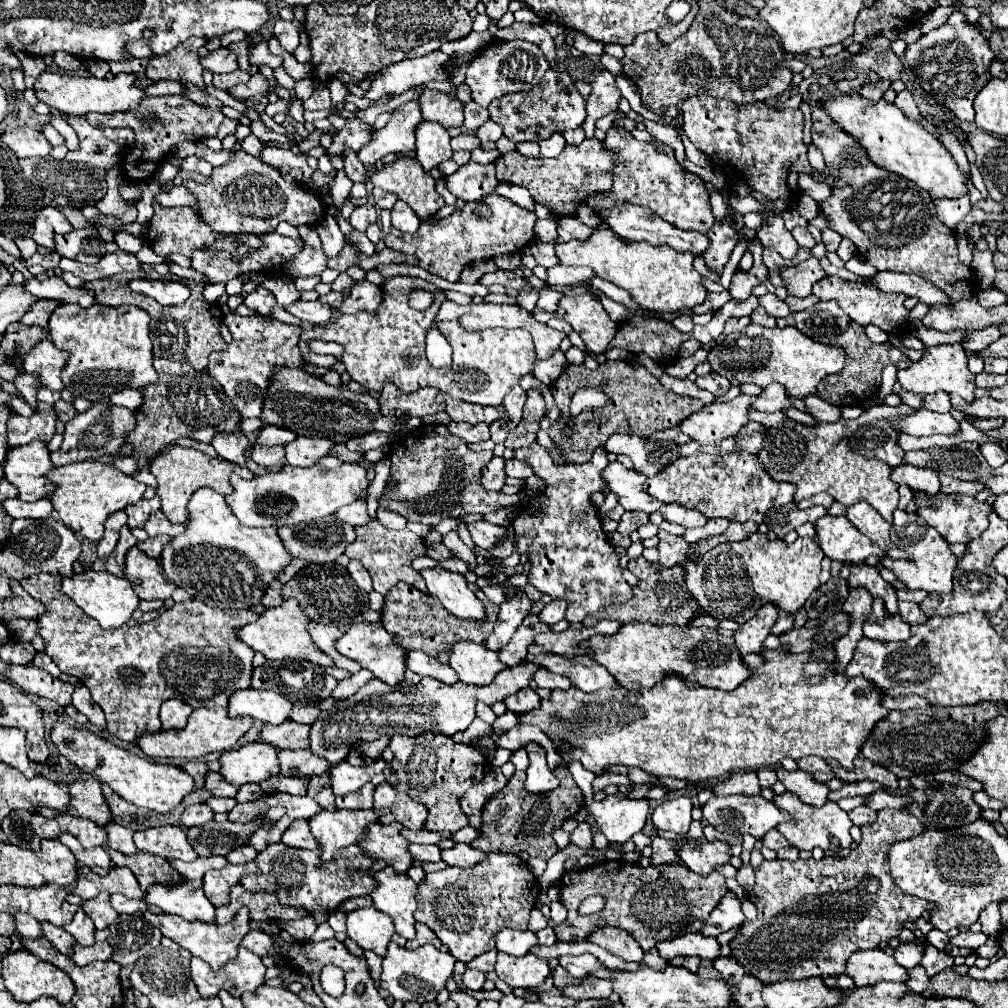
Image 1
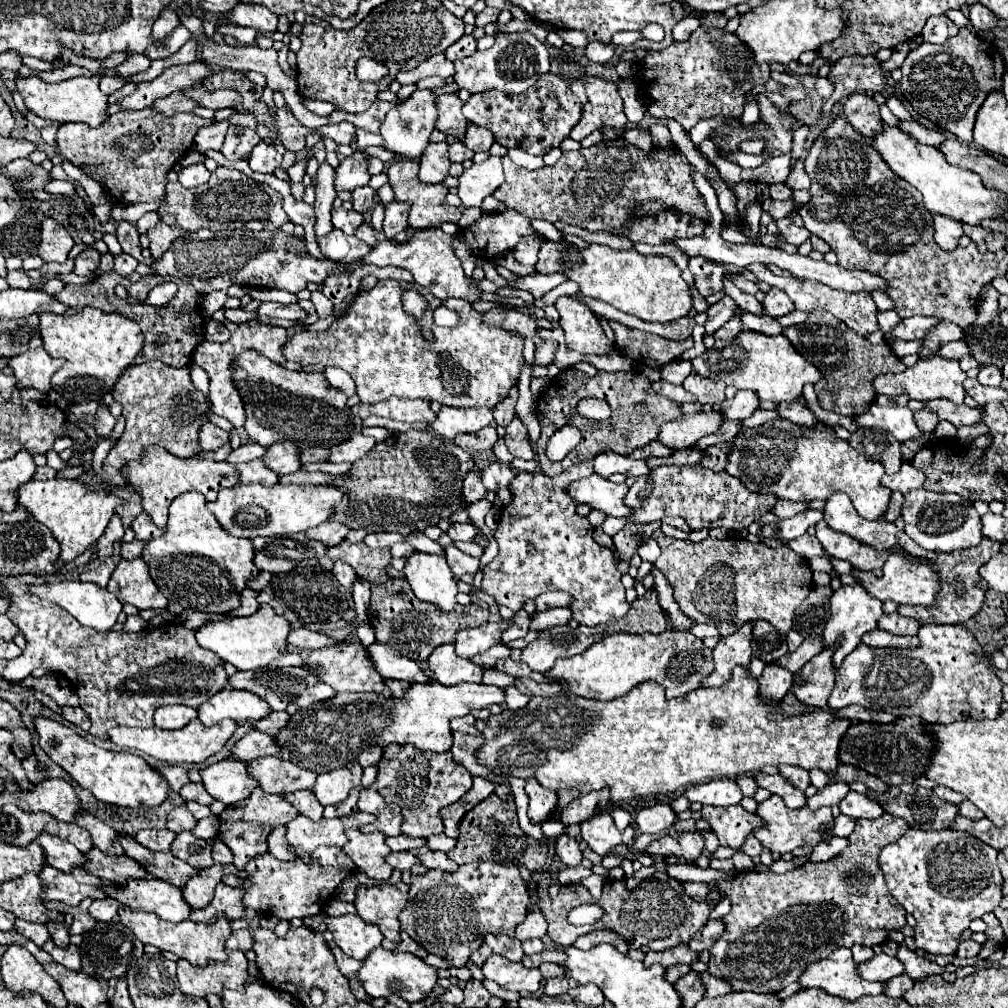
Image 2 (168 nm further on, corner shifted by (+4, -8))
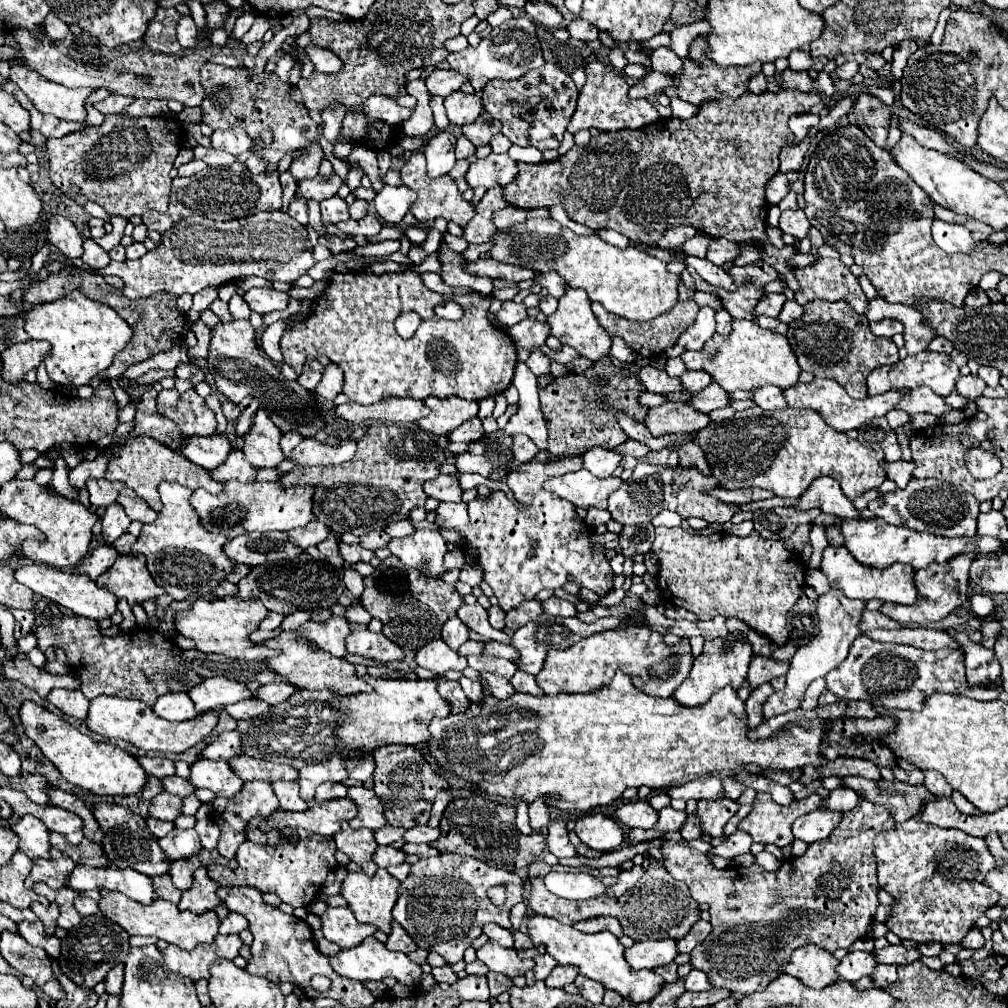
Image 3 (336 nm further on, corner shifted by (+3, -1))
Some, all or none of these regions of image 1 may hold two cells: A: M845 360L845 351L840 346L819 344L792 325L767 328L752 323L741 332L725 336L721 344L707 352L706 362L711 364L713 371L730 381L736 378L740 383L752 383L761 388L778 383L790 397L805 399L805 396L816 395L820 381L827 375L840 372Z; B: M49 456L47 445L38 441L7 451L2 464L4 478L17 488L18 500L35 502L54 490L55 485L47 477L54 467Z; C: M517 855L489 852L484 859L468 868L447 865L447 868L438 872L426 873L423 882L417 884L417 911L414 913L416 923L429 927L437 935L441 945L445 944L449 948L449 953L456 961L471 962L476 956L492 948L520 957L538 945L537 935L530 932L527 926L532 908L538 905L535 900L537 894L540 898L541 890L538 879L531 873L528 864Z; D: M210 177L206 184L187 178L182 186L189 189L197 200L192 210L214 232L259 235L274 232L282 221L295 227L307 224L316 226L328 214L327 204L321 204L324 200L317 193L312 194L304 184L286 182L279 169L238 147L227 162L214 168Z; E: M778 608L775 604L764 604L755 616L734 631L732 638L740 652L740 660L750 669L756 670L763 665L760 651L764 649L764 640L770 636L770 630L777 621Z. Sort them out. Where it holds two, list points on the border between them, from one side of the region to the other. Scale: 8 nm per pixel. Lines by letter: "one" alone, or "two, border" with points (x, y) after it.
A: one
B: one
C: two, border (528, 929), (501, 929), (494, 936), (496, 947)
D: one
E: one

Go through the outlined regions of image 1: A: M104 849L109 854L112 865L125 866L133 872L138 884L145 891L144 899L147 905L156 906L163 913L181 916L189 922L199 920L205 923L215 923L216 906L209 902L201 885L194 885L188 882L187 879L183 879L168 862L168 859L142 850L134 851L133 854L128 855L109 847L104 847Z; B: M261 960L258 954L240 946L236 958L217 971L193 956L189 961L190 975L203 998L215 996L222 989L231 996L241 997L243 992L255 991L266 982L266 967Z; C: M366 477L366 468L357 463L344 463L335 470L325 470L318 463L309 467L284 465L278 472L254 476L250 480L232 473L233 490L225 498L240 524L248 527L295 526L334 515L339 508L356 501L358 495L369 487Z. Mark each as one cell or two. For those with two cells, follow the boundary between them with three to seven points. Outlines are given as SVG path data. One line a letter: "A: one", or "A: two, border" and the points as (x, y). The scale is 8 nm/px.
A: two, border (184, 879), (176, 883), (155, 882), (146, 891)
B: one
C: one

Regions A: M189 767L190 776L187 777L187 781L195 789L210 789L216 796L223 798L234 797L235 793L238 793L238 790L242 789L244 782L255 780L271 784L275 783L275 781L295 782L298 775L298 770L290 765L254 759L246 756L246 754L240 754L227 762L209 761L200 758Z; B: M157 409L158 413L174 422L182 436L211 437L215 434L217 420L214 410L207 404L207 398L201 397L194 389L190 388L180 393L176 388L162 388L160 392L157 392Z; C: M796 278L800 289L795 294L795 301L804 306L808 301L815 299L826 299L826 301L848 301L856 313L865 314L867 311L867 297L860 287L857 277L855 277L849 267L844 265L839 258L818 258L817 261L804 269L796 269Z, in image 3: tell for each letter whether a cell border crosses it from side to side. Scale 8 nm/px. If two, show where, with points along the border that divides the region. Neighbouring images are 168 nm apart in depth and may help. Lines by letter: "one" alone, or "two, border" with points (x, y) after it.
A: two, border (227, 762), (230, 768), (245, 781)
B: one
C: one

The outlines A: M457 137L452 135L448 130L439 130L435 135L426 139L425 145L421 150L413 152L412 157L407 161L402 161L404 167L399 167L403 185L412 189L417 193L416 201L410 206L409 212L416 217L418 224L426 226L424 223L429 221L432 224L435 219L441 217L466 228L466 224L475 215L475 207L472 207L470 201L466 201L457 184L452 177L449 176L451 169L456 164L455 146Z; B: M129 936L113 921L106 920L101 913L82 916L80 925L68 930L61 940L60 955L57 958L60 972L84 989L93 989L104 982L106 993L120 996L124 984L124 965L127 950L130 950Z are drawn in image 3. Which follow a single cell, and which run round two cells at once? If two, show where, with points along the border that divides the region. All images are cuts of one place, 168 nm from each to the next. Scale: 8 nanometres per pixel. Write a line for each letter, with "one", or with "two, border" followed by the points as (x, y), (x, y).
A: two, border (422, 149), (426, 159), (426, 172), (431, 177), (448, 175)
B: two, border (122, 963), (118, 962), (105, 975), (103, 981)

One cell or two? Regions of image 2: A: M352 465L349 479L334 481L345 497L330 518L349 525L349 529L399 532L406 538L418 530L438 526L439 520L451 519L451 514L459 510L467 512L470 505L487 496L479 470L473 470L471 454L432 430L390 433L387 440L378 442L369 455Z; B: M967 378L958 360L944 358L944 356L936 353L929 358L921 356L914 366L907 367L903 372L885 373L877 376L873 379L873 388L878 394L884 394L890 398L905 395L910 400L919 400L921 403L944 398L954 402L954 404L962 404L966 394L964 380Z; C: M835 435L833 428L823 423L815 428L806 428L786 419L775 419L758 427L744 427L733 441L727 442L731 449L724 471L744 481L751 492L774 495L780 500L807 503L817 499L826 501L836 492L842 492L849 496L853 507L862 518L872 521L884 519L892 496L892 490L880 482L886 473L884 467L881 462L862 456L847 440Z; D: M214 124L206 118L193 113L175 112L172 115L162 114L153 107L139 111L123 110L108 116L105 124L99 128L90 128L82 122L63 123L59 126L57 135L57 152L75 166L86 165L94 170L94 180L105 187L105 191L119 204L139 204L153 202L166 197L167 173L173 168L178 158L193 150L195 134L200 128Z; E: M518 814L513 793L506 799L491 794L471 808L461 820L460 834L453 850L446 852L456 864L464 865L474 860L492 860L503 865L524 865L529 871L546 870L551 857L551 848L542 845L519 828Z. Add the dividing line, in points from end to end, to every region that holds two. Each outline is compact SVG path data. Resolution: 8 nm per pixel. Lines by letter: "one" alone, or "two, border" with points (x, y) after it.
A: two, border (472, 470), (464, 477), (462, 484), (463, 499), (469, 505)
B: one
C: one
D: one
E: one

